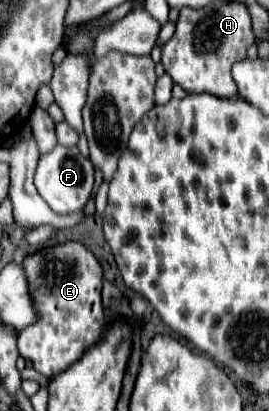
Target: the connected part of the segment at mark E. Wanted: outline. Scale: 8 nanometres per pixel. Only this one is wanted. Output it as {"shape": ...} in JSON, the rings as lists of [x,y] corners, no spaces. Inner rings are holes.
{"shape":[[[66,242],[28,256],[24,260],[24,272],[40,316],[34,326],[28,326],[28,330],[18,334],[18,350],[40,374],[52,378],[74,364],[104,332],[100,298],[102,268],[88,248],[78,242]]]}

